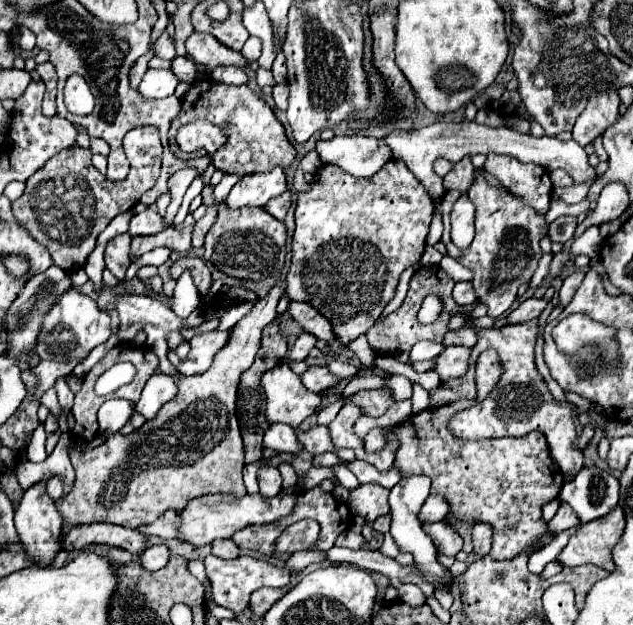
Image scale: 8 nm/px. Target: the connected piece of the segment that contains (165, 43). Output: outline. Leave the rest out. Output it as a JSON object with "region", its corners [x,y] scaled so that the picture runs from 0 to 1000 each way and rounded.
{"region":[[[258,50],[258,53],[251,56],[251,62],[245,66],[242,82],[248,82],[248,88],[251,88],[251,91],[258,91],[258,94],[264,94],[264,98],[270,98],[270,94],[276,94],[276,91],[280,91],[273,59],[270,59],[270,56],[264,56],[261,50]]]}

